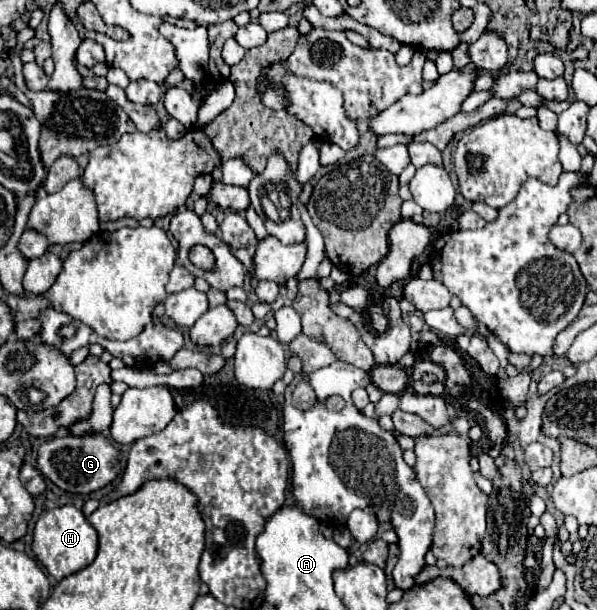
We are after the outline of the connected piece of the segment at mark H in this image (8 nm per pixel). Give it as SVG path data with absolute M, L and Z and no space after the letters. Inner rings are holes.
M64 505L52 511L44 511L34 527L34 541L32 541L32 551L36 559L46 567L46 571L54 579L64 579L86 565L90 565L96 557L98 551L98 533L96 529L88 523L84 513L76 509L74 505Z

